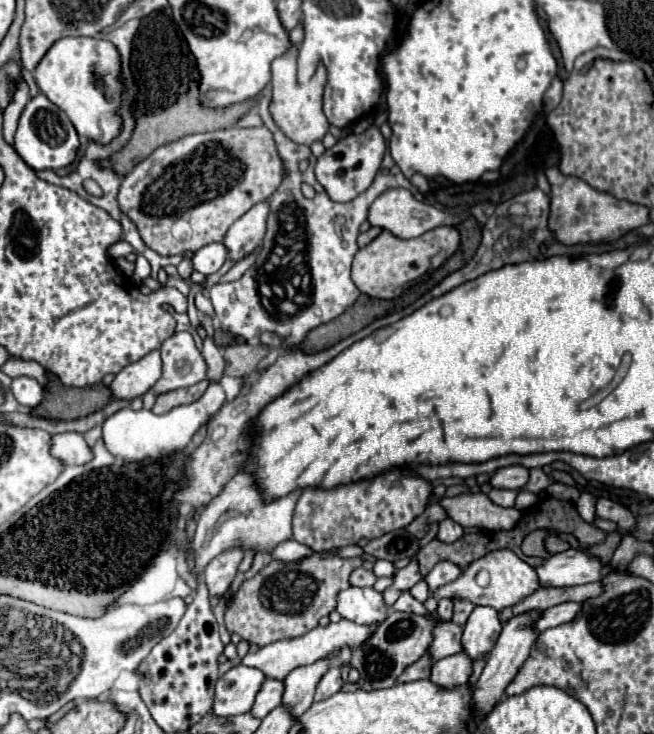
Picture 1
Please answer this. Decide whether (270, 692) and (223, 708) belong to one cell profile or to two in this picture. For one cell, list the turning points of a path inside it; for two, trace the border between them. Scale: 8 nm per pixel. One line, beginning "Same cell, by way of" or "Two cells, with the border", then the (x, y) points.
Two cells, with the border (249, 713), (250, 708), (254, 705), (256, 694), (260, 691), (262, 684), (265, 682), (265, 679)

